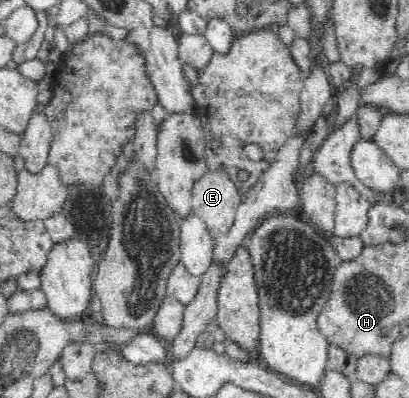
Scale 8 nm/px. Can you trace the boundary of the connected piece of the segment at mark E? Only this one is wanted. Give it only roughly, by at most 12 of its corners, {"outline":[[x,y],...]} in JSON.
{"outline":[[227,171],[193,182],[191,211],[213,238],[230,228],[241,191]]}

